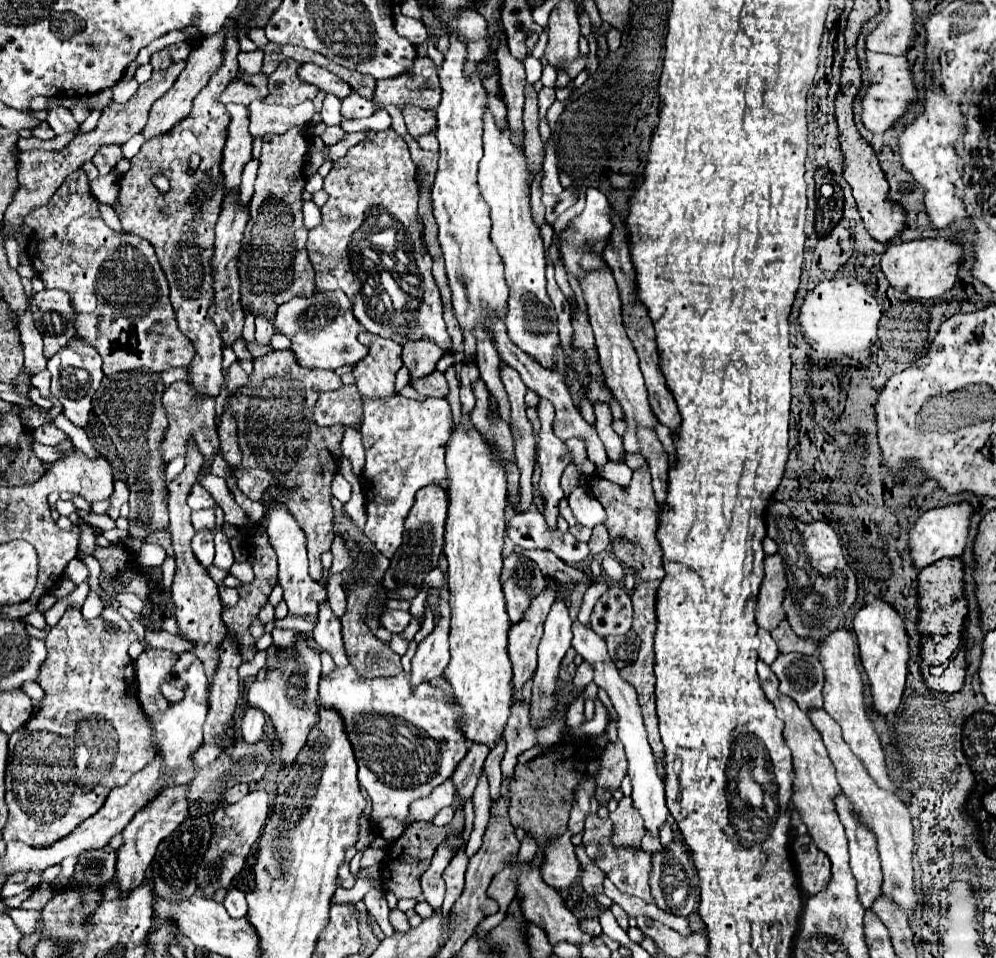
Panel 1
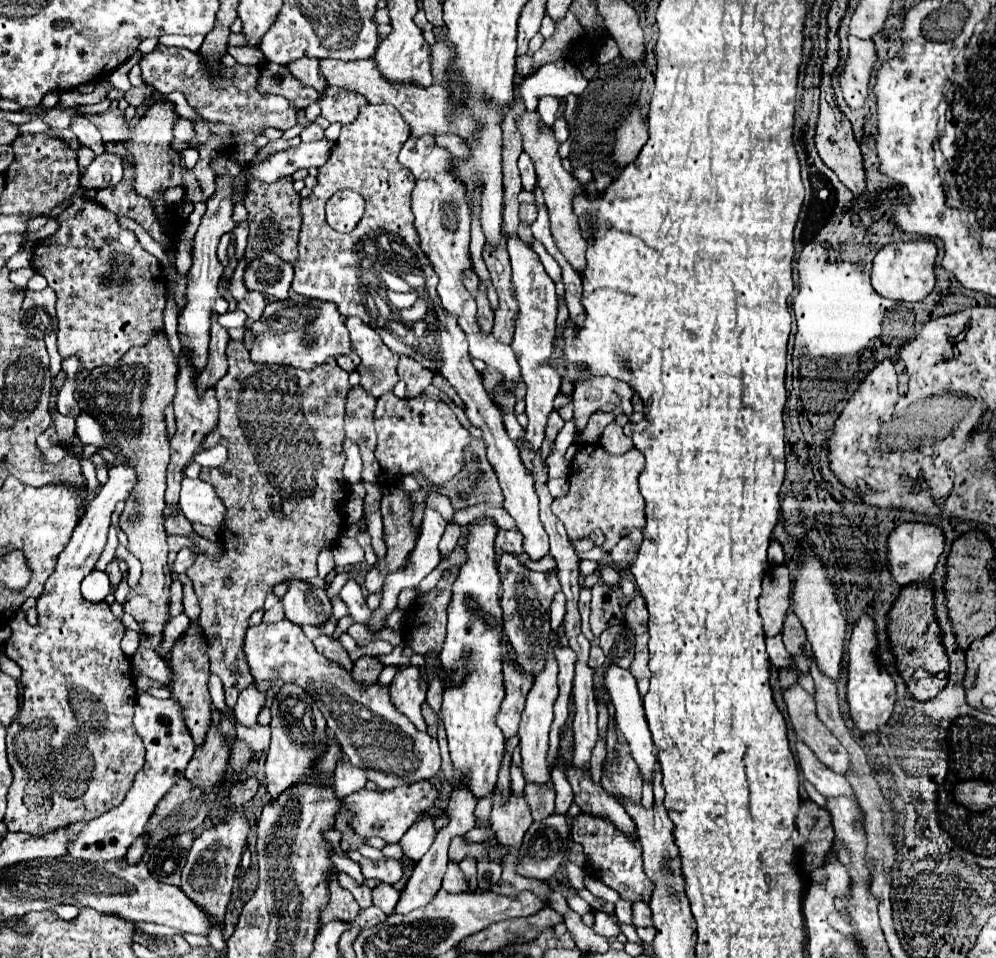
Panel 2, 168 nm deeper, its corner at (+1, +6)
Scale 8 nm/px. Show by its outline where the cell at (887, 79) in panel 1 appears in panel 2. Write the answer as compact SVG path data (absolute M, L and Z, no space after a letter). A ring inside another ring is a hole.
M849 36L849 58L841 72L841 90L851 108L863 108L867 100L869 82L877 64L877 50L871 40Z

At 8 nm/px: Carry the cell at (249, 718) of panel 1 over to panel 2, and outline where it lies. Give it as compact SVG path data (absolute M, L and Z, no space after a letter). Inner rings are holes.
M255 684L247 686L239 694L239 700L237 700L235 708L233 708L237 724L241 724L241 726L255 726L257 724L257 714L263 708L263 704L265 704L265 692L259 692L255 688Z

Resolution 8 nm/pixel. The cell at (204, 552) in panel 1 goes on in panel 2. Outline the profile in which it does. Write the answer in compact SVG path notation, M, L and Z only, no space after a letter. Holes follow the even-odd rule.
M183 548L181 552L177 552L173 572L175 572L175 574L185 572L185 570L191 566L191 562L193 562L193 560L195 560L195 552L191 552L191 548Z

